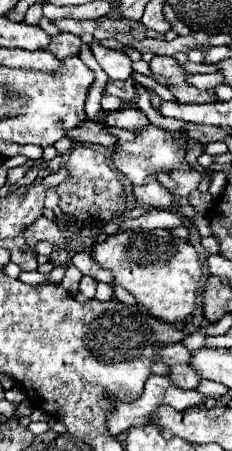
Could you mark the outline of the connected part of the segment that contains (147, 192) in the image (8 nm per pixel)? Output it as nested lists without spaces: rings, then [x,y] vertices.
[[[155,177],[147,179],[149,183],[143,183],[141,187],[133,187],[133,199],[141,205],[147,205],[147,207],[155,207],[155,209],[165,209],[165,207],[171,207],[171,201],[173,197],[167,193],[167,189],[163,189],[159,185],[159,181]]]

